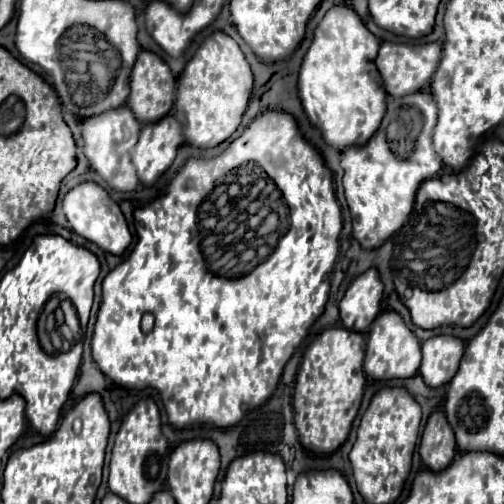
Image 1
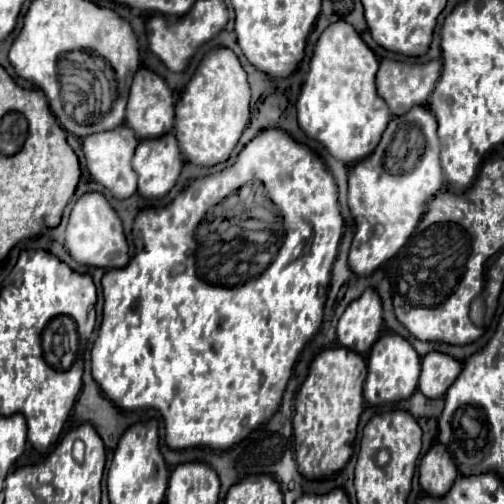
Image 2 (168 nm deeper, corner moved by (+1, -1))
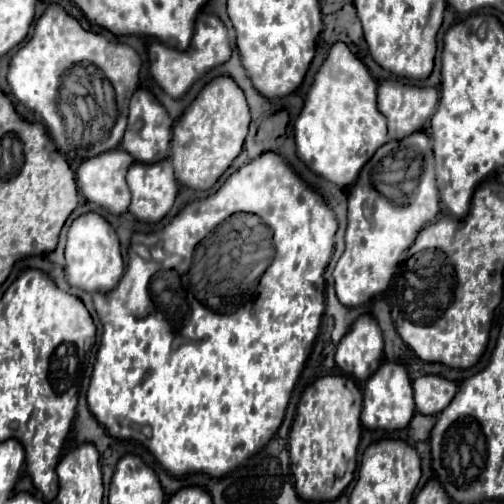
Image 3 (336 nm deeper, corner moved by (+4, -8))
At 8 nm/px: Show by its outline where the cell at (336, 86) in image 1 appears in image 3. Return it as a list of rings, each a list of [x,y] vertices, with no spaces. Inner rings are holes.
[[[338,42],[320,66],[314,84],[306,96],[306,104],[296,120],[296,152],[298,158],[324,180],[348,188],[356,182],[362,166],[374,152],[388,142],[386,118],[376,108],[376,80],[368,68]]]

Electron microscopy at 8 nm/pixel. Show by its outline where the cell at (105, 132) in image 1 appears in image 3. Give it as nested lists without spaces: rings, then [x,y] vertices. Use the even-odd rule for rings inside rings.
[[[122,150],[104,152],[102,156],[96,156],[94,160],[84,160],[76,172],[78,190],[82,192],[82,196],[88,202],[98,204],[100,208],[104,208],[112,214],[122,214],[122,212],[126,212],[126,208],[130,204],[130,190],[126,184],[126,172],[132,164],[134,164],[132,156],[128,152],[122,152]]]

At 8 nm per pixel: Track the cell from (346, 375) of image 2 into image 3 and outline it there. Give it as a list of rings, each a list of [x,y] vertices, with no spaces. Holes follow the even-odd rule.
[[[322,376],[304,390],[290,430],[290,468],[302,500],[332,502],[352,482],[362,432],[360,410],[360,386],[346,376]]]

